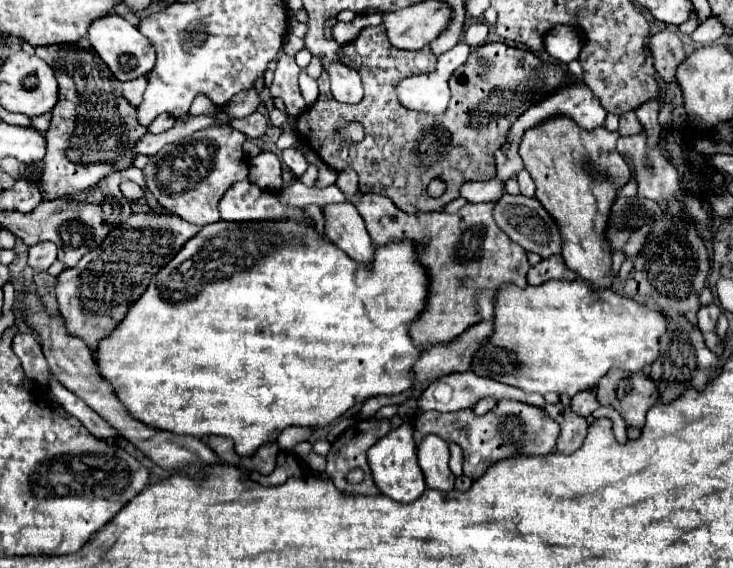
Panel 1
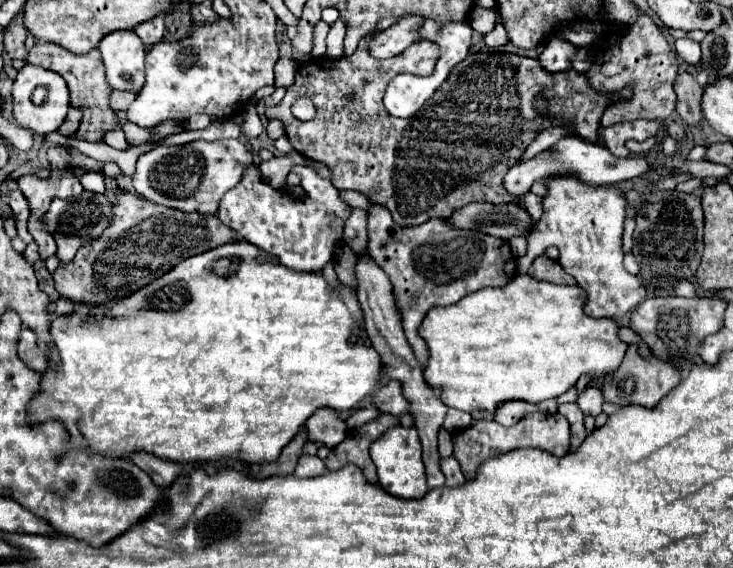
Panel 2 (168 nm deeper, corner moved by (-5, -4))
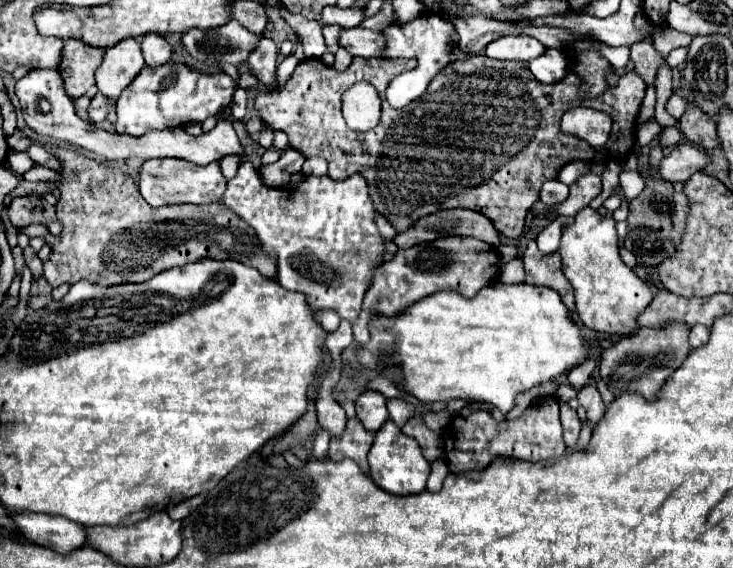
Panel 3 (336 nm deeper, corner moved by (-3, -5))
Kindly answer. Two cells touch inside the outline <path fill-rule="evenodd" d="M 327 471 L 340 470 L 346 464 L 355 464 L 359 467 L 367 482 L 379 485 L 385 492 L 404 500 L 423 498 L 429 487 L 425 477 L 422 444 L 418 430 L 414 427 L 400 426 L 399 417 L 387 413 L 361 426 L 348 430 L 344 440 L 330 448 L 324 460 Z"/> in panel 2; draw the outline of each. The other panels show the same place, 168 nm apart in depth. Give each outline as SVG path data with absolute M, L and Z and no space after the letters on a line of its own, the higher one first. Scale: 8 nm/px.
M387 413L361 426L348 430L344 440L330 448L327 458L324 460L327 471L340 470L346 464L355 464L359 467L367 482L378 485L376 466L370 456L370 447L383 433L390 428L400 426L399 417Z
M414 427L390 428L373 442L370 456L376 466L378 485L385 492L404 500L423 498L429 492L422 459L422 444L418 430Z

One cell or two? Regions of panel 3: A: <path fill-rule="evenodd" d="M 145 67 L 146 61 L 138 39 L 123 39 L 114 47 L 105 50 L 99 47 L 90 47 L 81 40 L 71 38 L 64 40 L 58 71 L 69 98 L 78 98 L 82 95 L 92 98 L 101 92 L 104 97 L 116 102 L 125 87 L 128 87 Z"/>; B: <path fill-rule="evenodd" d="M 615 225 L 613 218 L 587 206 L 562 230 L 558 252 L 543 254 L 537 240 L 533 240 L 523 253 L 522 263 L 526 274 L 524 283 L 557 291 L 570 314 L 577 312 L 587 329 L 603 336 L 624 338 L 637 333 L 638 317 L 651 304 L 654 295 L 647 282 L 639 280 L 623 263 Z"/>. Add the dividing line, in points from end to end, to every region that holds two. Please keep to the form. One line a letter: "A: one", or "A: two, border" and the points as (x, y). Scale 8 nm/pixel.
A: two, border (106, 50), (93, 76), (98, 91)
B: two, border (558, 251), (561, 258), (561, 270), (571, 285), (576, 311)

